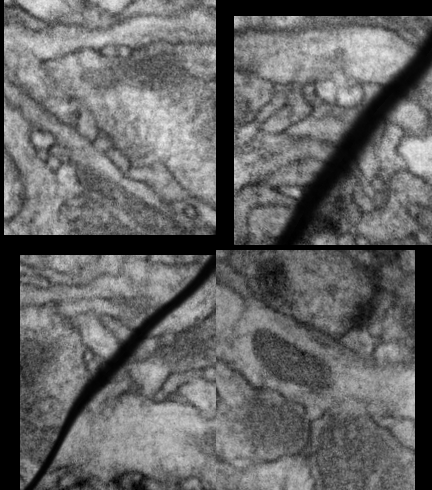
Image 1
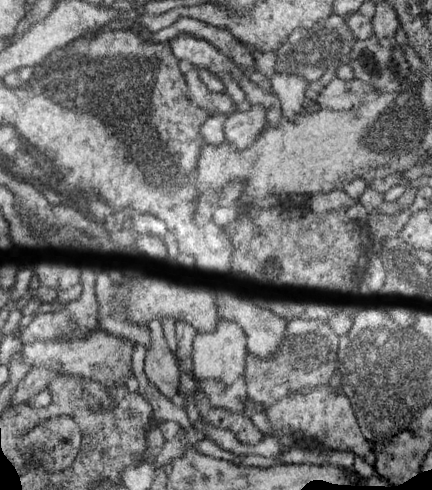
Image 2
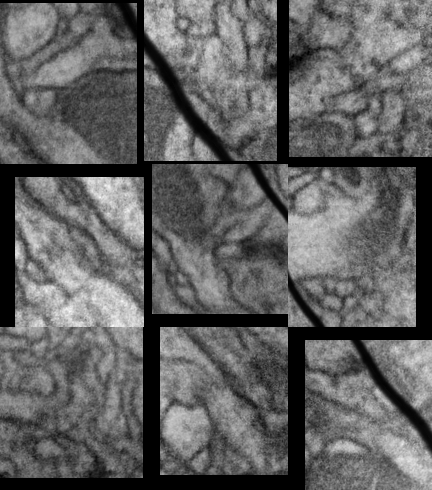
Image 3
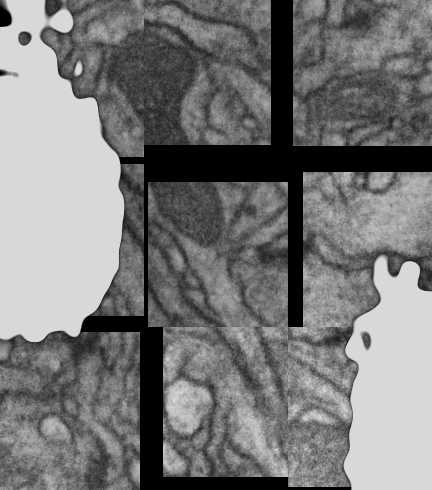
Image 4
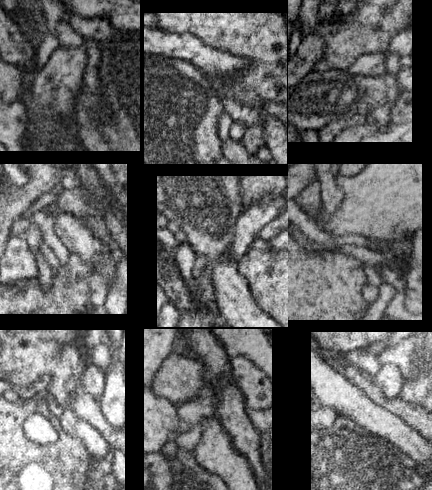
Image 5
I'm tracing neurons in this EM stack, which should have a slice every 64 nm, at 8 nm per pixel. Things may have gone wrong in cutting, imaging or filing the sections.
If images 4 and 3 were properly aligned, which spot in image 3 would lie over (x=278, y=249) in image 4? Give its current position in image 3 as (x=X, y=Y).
(x=260, y=241)

